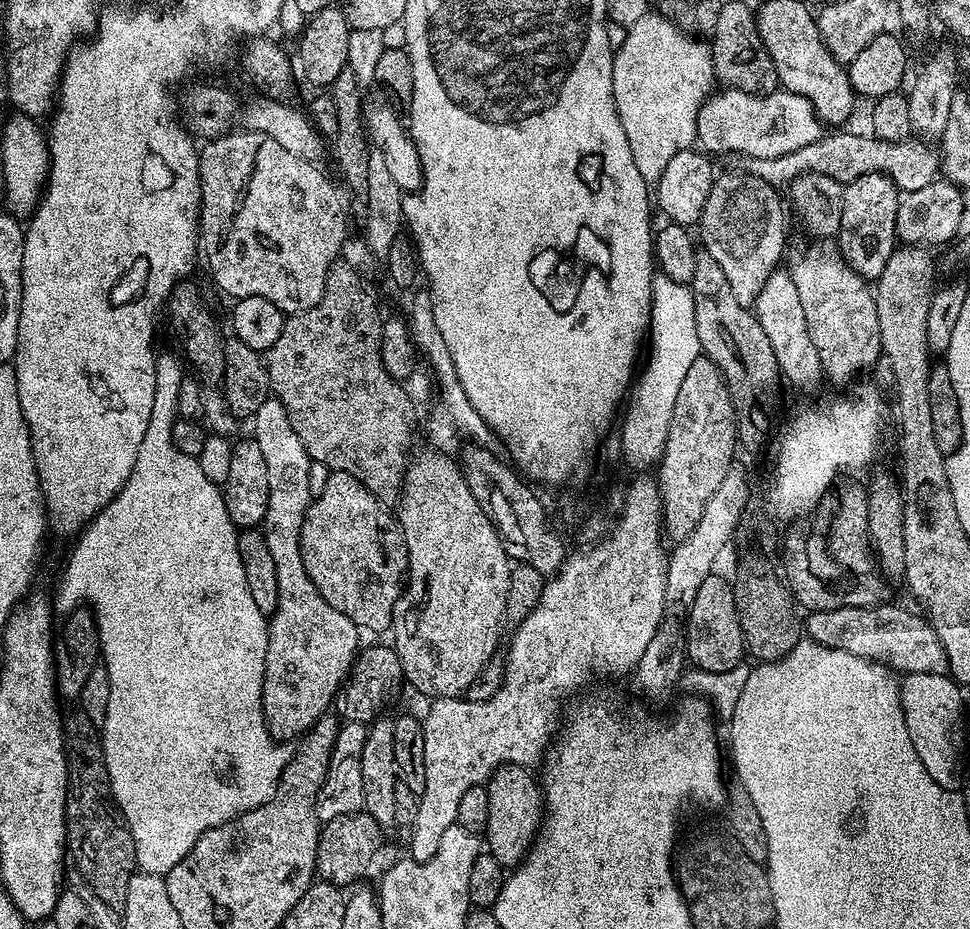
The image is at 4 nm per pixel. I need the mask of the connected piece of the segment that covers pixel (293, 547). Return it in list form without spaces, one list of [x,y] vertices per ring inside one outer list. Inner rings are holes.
[[[270,398],[258,406],[250,424],[256,431],[253,432],[254,439],[266,457],[266,474],[270,474],[270,502],[266,506],[262,531],[278,574],[278,606],[268,622],[262,706],[269,734],[277,741],[292,742],[292,739],[303,737],[331,709],[328,707],[340,683],[357,663],[356,647],[362,632],[346,614],[342,614],[342,610],[334,610],[334,606],[318,594],[318,586],[314,586],[310,574],[306,574],[300,531],[306,510],[312,503],[312,460],[306,454],[306,446],[302,446],[302,438],[298,438],[294,426],[290,426],[286,406],[282,406],[280,400]]]

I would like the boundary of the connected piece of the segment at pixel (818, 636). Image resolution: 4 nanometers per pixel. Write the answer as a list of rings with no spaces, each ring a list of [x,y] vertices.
[[[881,602],[872,604],[868,608],[839,608],[829,612],[813,612],[807,618],[808,636],[816,644],[824,648],[837,648],[837,653],[847,654],[857,660],[873,660],[876,664],[882,664],[885,668],[898,674],[938,674],[948,675],[948,659],[942,642],[933,630],[931,624],[923,615],[911,612],[908,608],[899,608],[896,604]]]

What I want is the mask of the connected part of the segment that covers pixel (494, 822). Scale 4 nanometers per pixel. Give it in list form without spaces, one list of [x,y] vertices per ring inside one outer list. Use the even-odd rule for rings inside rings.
[[[503,764],[495,768],[486,781],[490,815],[482,836],[489,854],[505,866],[515,866],[528,855],[528,849],[532,847],[544,819],[546,805],[541,785],[537,777],[535,780],[528,772],[531,771],[521,764]]]

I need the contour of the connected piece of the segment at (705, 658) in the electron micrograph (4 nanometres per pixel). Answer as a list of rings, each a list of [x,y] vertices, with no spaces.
[[[720,574],[708,576],[702,586],[698,587],[693,604],[686,609],[684,620],[684,650],[687,659],[697,669],[706,672],[728,671],[745,659],[746,649],[737,601],[737,593],[732,593],[731,586]]]

